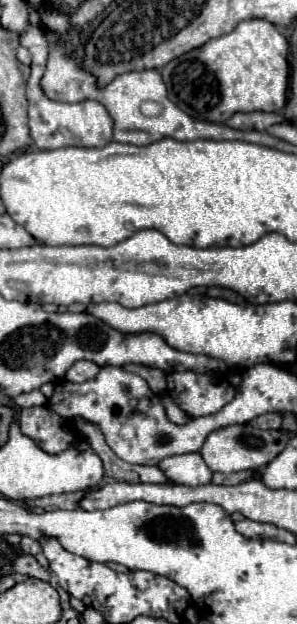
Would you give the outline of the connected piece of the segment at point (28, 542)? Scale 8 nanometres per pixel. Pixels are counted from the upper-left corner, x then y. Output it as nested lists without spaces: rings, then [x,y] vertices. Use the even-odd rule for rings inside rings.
[[[23,537],[23,539],[21,539],[21,549],[23,549],[23,553],[29,553],[29,555],[37,557],[37,561],[39,561],[41,565],[47,565],[47,559],[45,559],[45,555],[43,555],[43,551],[41,551],[39,541],[35,541],[35,539],[31,539],[31,537]]]

